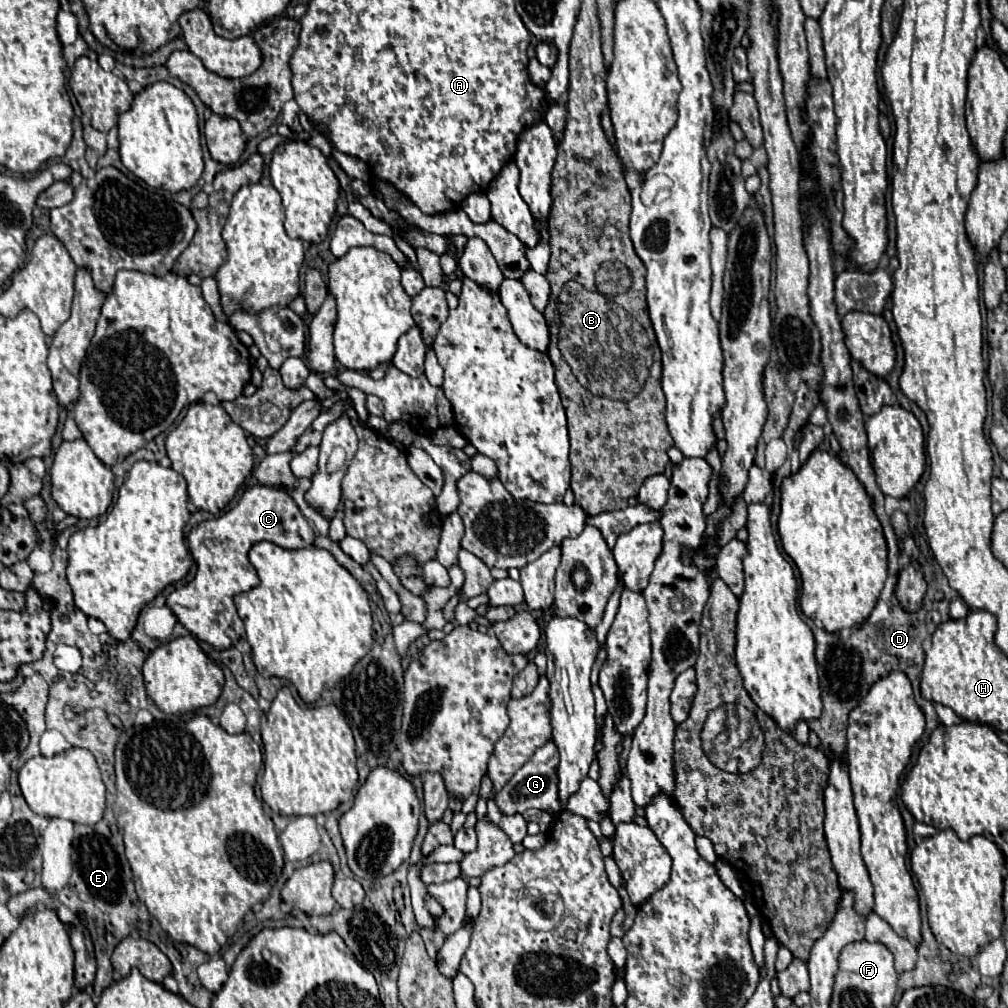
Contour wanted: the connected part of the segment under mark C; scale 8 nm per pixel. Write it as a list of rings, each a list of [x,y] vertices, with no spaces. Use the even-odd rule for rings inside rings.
[[[265,485],[249,487],[239,503],[217,519],[209,519],[191,529],[187,537],[189,551],[197,563],[197,573],[191,583],[175,589],[167,597],[167,607],[177,617],[177,621],[193,633],[197,639],[209,643],[213,649],[229,649],[233,639],[227,635],[233,629],[235,637],[245,635],[243,621],[237,615],[233,597],[237,593],[253,589],[259,579],[255,577],[255,567],[249,563],[249,549],[259,541],[269,541],[285,549],[301,549],[313,545],[315,531],[303,517],[291,495],[283,489],[271,489]]]

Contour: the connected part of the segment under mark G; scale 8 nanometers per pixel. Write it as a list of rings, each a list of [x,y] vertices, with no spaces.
[[[547,741],[545,745],[541,745],[533,757],[529,759],[529,763],[525,763],[515,775],[513,779],[499,791],[495,793],[495,801],[499,805],[499,809],[503,809],[503,813],[523,813],[529,807],[537,807],[547,811],[549,815],[557,815],[563,809],[563,803],[559,801],[559,777],[557,777],[557,763],[559,763],[559,749],[553,741]]]

